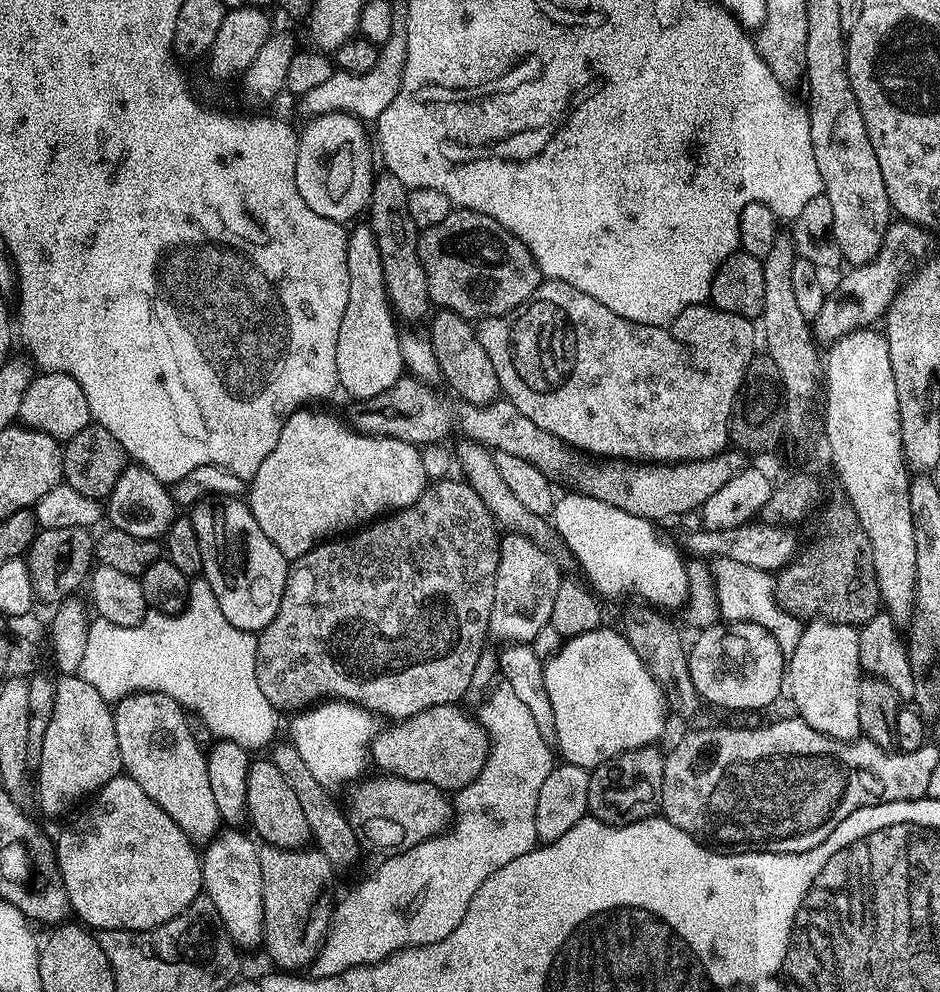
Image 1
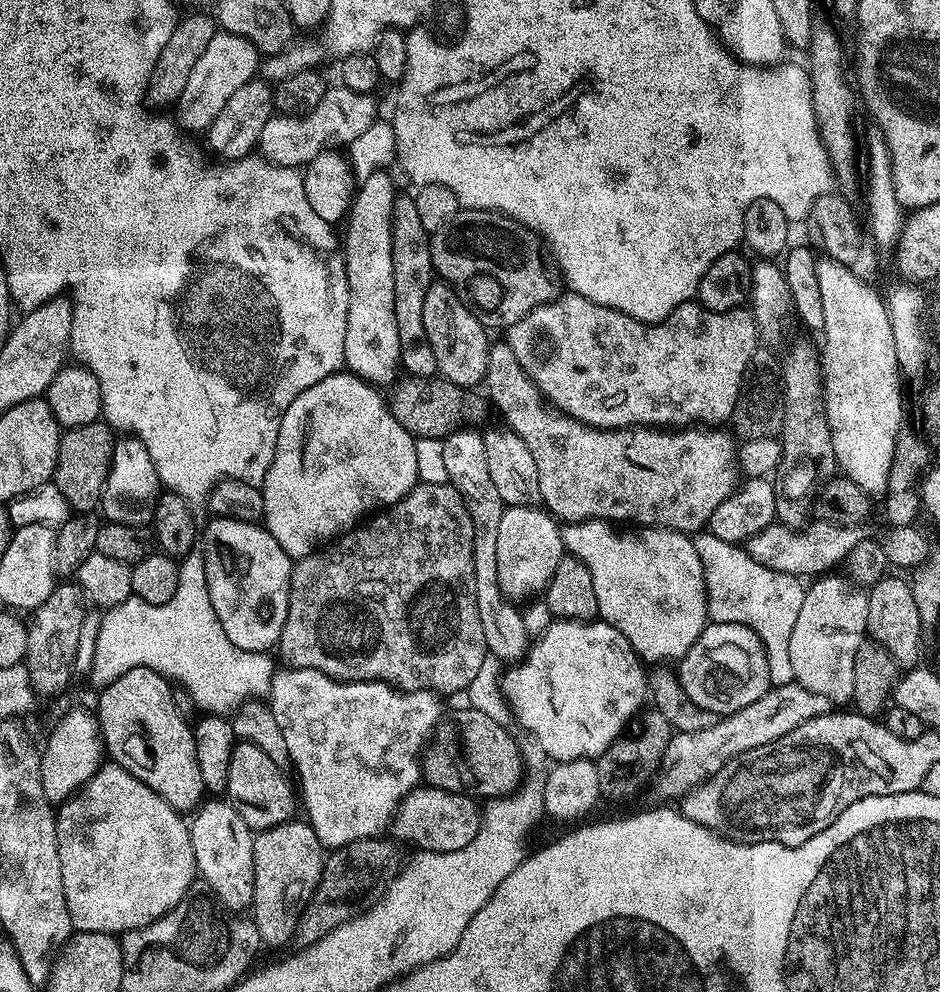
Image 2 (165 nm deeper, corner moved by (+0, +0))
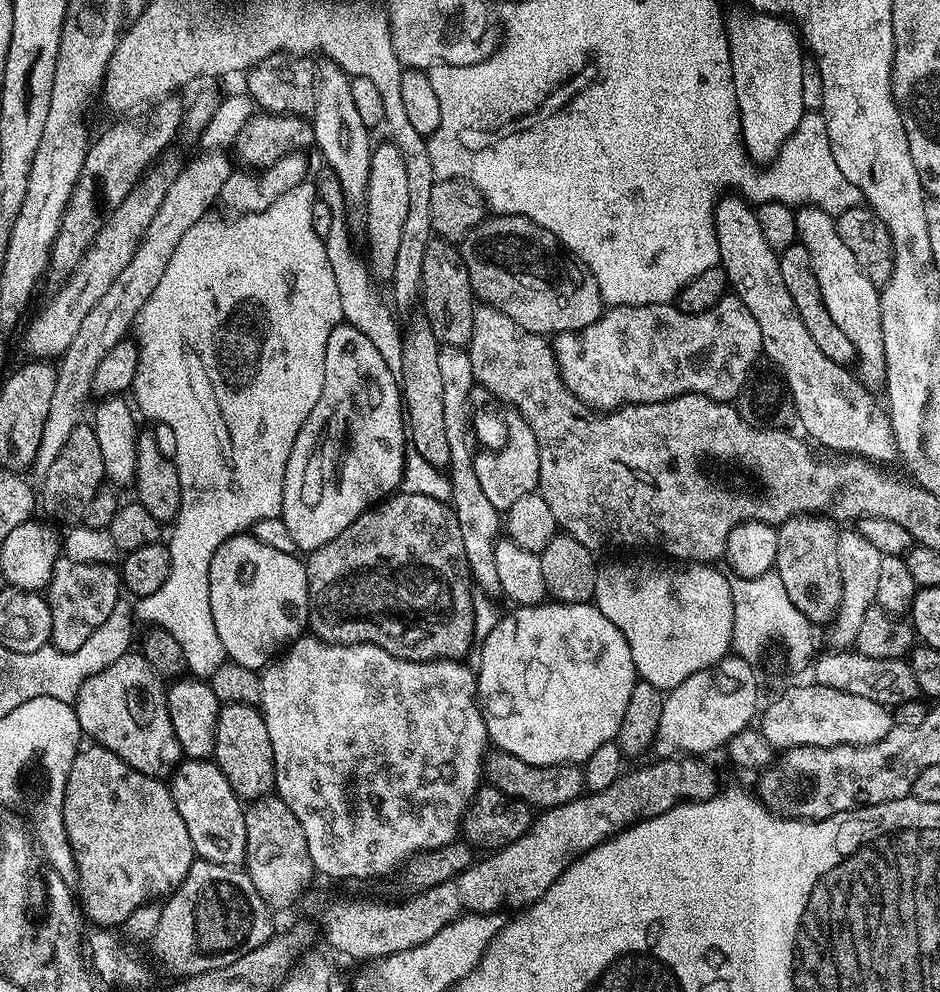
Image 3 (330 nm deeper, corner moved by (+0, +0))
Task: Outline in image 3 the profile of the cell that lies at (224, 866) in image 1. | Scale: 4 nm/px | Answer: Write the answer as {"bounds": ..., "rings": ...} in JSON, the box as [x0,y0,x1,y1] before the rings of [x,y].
{"bounds":[170,759,246,866],"rings":[[[181,759],[176,771],[170,777],[170,787],[174,806],[186,822],[186,831],[190,834],[193,853],[199,859],[240,866],[244,864],[246,854],[246,822],[240,797],[230,790],[226,774],[211,759]]]}

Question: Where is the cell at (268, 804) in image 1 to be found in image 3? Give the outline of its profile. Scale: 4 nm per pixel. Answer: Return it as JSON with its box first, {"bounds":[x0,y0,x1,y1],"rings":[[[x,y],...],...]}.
{"bounds":[212,703,275,801],"rings":[[[221,703],[212,756],[241,801],[257,800],[275,789],[274,746],[270,746],[270,730],[266,730],[264,713],[257,705]]]}

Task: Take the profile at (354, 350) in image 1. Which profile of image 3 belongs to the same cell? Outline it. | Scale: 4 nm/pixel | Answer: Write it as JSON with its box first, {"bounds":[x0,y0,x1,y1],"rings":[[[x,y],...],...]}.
{"bounds":[366,142,410,282],"rings":[[[385,142],[385,144],[377,143],[372,150],[372,165],[370,166],[370,174],[368,175],[368,219],[366,221],[366,233],[368,232],[368,256],[366,255],[366,260],[369,265],[371,265],[370,272],[373,277],[378,281],[384,280],[384,282],[391,281],[392,278],[392,266],[391,263],[384,262],[384,264],[376,264],[380,260],[380,256],[385,256],[389,261],[394,258],[398,258],[398,246],[399,240],[402,238],[402,225],[406,223],[406,213],[410,207],[410,194],[408,193],[408,185],[406,179],[406,166],[403,165],[402,154],[399,153],[398,146],[391,142]]]}

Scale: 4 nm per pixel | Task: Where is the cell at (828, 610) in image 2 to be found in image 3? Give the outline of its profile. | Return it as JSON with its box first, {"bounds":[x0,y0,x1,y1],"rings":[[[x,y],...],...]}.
{"bounds":[827,530,884,650],"rings":[[[855,530],[841,531],[838,542],[838,566],[842,578],[842,602],[836,616],[827,625],[828,644],[832,650],[848,650],[855,645],[858,629],[862,626],[862,614],[870,610],[876,602],[878,594],[878,577],[884,556],[874,547],[869,539]]]}

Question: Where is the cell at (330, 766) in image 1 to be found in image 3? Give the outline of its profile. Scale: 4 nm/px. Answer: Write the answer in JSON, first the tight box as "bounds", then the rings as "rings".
{"bounds":[258,634,488,880],"rings":[[[304,634],[301,635],[300,639],[293,640],[291,644],[287,645],[283,655],[273,659],[260,672],[261,694],[258,707],[264,713],[266,730],[270,730],[270,746],[274,746],[274,766],[276,767],[275,791],[284,799],[286,806],[290,806],[294,818],[298,818],[298,822],[302,826],[302,834],[306,836],[306,846],[310,850],[312,867],[319,875],[321,872],[322,875],[333,876],[336,880],[368,880],[371,876],[384,876],[387,872],[393,871],[392,873],[395,873],[401,865],[411,860],[413,856],[430,852],[434,848],[441,848],[442,846],[453,843],[457,839],[458,833],[462,828],[464,813],[468,811],[468,806],[472,803],[477,788],[481,787],[482,784],[482,769],[486,755],[486,747],[484,748],[484,744],[486,745],[486,741],[488,740],[488,730],[484,727],[484,718],[481,709],[478,707],[476,672],[473,669],[468,669],[466,665],[467,663],[459,660],[403,660],[373,644],[328,644],[325,640],[318,639],[317,636]]]}

